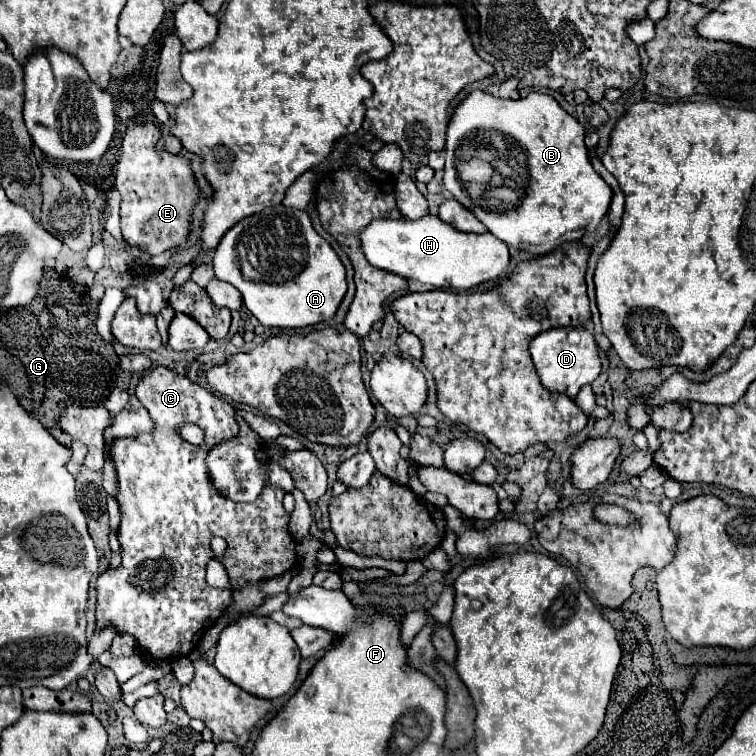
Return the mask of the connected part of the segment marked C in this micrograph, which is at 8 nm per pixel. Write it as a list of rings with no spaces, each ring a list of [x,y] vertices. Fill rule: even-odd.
[[[156,367],[144,375],[136,387],[136,397],[148,409],[154,429],[140,437],[124,437],[108,443],[108,457],[118,475],[118,503],[122,511],[122,521],[118,527],[120,541],[120,567],[108,567],[96,579],[96,631],[114,627],[116,633],[128,633],[136,637],[140,651],[150,655],[154,663],[174,661],[176,657],[186,657],[194,651],[208,627],[228,609],[232,603],[232,593],[242,589],[242,585],[256,585],[260,581],[272,579],[298,564],[295,540],[288,533],[288,513],[282,507],[284,491],[278,487],[268,487],[252,503],[234,503],[222,497],[210,483],[206,469],[206,453],[212,445],[230,439],[238,433],[238,423],[234,419],[234,407],[216,397],[212,391],[192,383],[188,377],[174,373],[168,367]],[[184,423],[198,425],[204,431],[204,443],[192,445],[184,441],[178,429]],[[222,537],[226,541],[226,551],[220,557],[224,563],[230,587],[214,589],[206,583],[206,563],[214,559],[210,549],[210,539]]]

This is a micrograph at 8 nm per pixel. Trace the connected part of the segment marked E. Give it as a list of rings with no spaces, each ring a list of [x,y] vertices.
[[[154,123],[128,125],[116,173],[116,189],[122,195],[120,221],[124,241],[148,255],[160,255],[186,243],[192,229],[192,209],[200,199],[200,187],[192,175],[190,159],[156,149],[160,133],[160,127]]]

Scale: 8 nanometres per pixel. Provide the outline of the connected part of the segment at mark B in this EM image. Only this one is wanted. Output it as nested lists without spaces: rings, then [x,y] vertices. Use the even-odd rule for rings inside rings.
[[[472,91],[450,119],[444,149],[444,187],[456,201],[470,209],[492,235],[508,243],[508,247],[532,255],[546,255],[564,243],[580,241],[586,233],[594,233],[610,209],[612,187],[594,171],[588,159],[584,127],[568,115],[552,95],[534,91],[512,101],[492,97],[484,91]],[[494,135],[504,137],[508,155],[518,167],[524,167],[524,187],[518,187],[518,191],[512,191],[512,197],[506,199],[472,199],[464,193],[464,183],[458,179],[460,175],[454,163],[456,149],[464,145],[490,147]]]

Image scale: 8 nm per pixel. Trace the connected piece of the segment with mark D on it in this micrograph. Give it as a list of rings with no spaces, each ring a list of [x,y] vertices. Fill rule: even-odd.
[[[562,327],[540,333],[530,343],[530,355],[542,387],[550,393],[566,393],[570,399],[576,397],[582,385],[592,383],[600,373],[596,341],[584,327]]]

